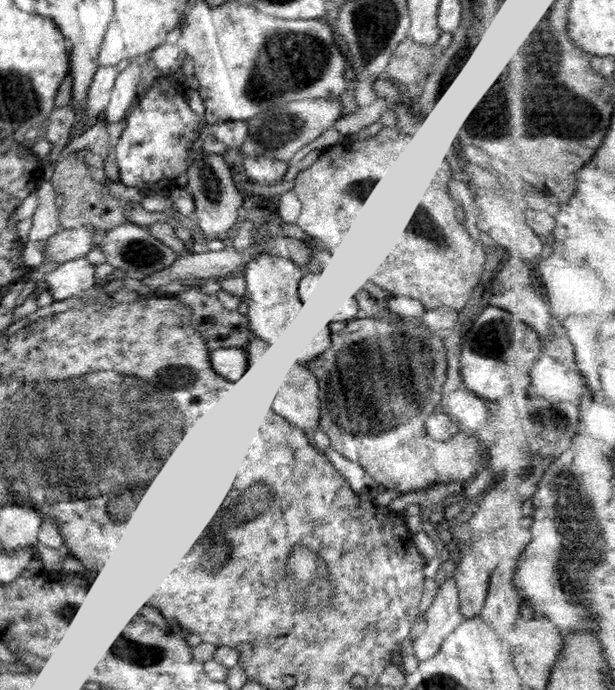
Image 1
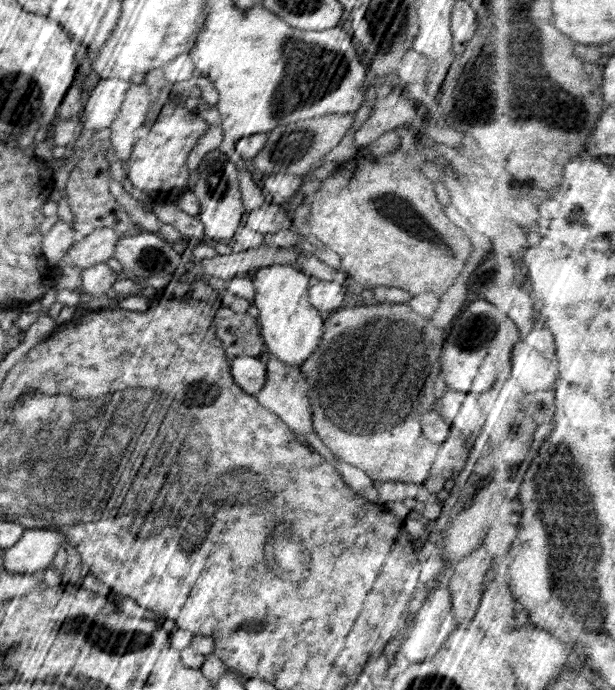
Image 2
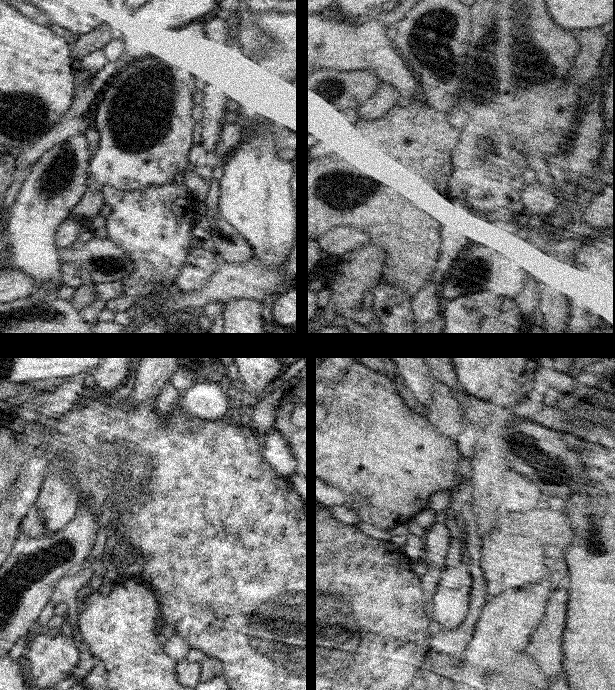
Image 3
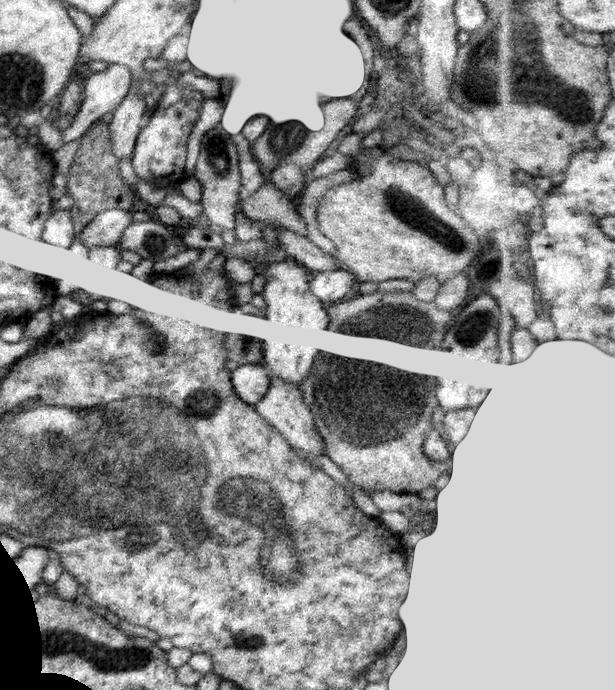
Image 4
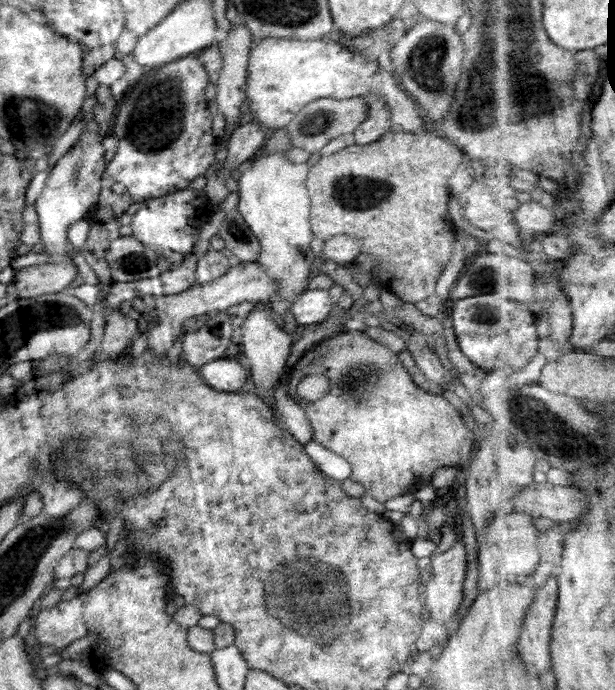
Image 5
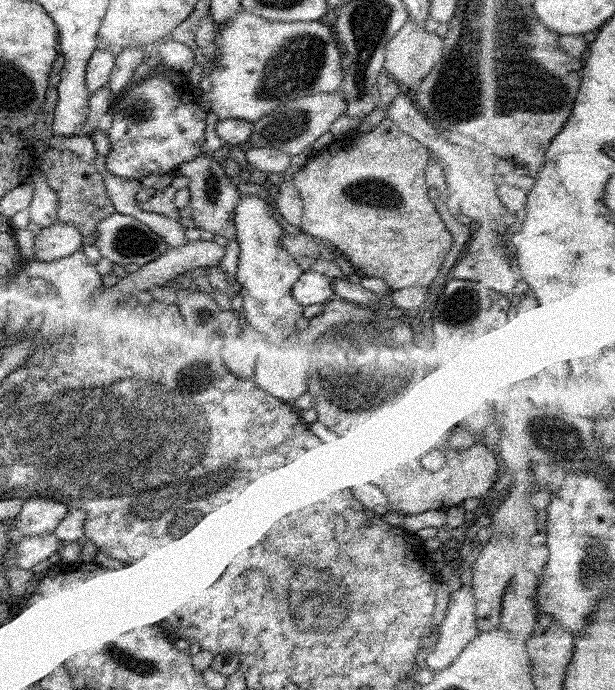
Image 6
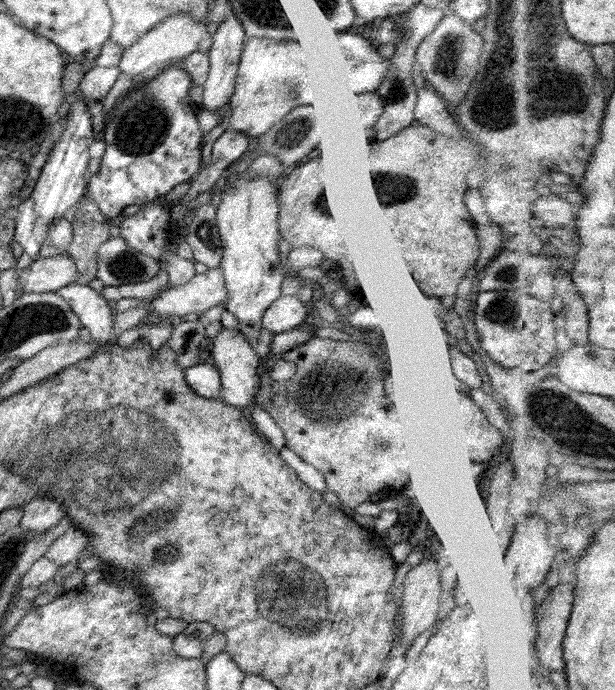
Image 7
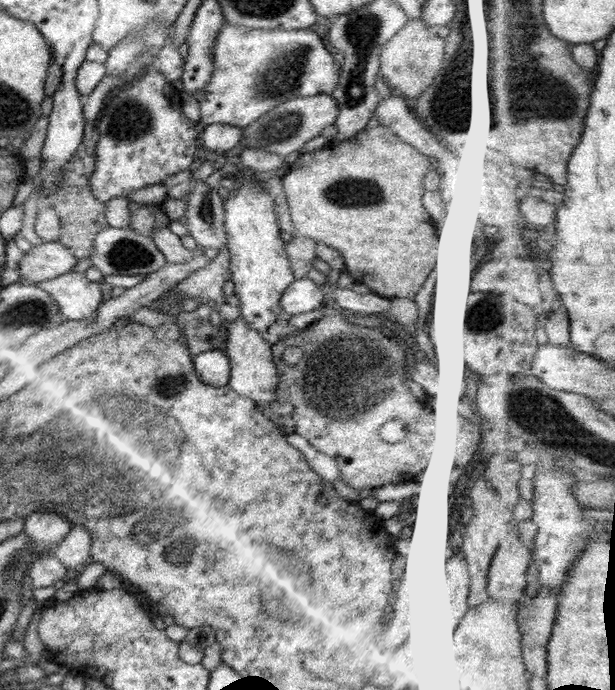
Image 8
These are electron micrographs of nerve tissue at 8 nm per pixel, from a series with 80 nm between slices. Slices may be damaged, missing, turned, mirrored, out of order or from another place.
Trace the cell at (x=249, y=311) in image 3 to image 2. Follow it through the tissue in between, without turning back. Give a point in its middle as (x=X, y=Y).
(x=285, y=393)

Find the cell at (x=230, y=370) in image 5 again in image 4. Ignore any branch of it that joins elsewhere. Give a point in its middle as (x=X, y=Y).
(x=250, y=383)

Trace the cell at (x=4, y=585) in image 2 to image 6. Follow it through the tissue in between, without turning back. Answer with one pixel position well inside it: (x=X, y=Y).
(x=29, y=551)

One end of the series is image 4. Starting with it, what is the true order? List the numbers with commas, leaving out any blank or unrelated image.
4, 2, 1, 6, 8, 7, 5, 3

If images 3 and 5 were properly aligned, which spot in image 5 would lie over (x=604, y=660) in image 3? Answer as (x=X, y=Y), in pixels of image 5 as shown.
(x=597, y=645)

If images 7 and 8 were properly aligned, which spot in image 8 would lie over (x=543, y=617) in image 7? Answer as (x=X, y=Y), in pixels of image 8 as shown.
(x=528, y=617)

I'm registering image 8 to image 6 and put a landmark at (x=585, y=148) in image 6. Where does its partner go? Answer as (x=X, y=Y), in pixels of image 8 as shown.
(x=606, y=161)

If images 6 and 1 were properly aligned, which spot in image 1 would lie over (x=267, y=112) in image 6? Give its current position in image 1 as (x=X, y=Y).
(x=261, y=110)

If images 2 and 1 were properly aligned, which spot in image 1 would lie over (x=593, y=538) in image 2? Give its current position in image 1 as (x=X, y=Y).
(x=599, y=542)

